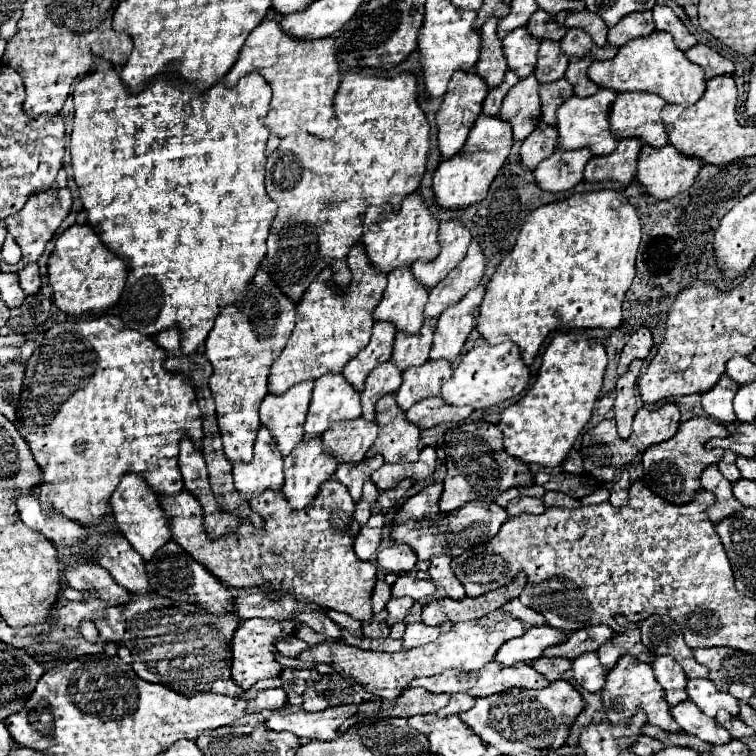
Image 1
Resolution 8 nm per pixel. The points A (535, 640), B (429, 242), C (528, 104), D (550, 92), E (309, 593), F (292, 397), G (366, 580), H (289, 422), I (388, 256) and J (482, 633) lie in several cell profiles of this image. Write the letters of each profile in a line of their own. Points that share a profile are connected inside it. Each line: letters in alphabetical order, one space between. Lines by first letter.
A
B I
C
D
E G
F H
J

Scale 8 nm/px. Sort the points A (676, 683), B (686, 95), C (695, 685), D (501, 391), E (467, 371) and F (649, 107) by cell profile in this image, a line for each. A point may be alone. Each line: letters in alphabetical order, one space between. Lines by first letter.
A
B
C
D E
F

